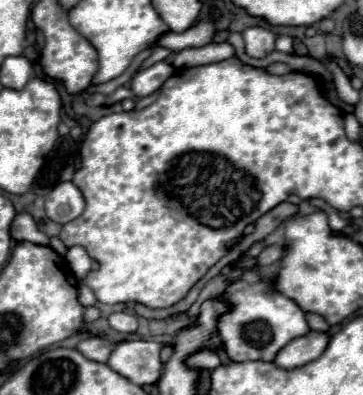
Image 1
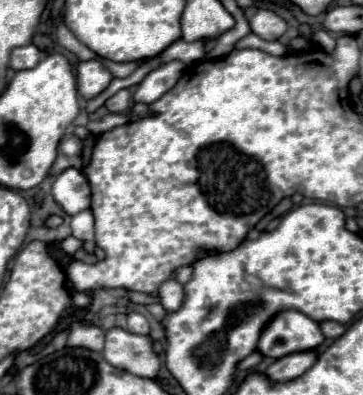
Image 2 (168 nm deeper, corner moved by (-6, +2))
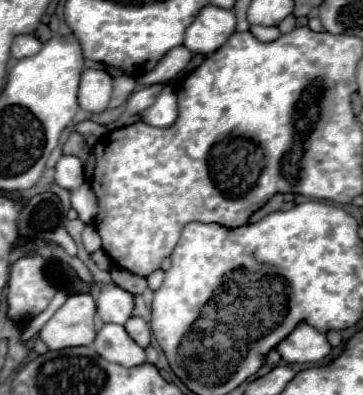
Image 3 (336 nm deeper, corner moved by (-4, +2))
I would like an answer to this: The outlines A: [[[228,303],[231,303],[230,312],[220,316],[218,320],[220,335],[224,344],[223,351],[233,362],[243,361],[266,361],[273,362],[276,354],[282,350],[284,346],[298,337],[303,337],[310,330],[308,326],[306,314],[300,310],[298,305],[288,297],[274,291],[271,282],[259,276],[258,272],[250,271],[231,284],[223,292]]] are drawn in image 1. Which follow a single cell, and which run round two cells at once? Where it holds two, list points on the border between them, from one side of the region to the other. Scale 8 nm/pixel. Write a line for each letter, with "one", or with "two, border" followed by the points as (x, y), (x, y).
A: one

